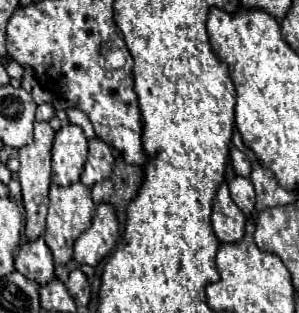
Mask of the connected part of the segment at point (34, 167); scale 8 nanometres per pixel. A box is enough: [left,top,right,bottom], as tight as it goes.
[18,122,54,242]

